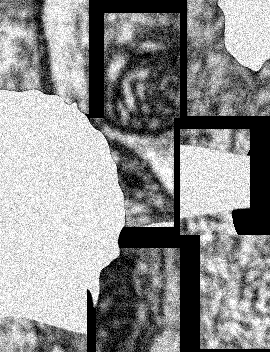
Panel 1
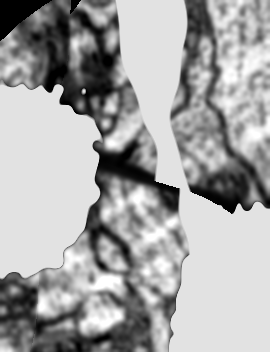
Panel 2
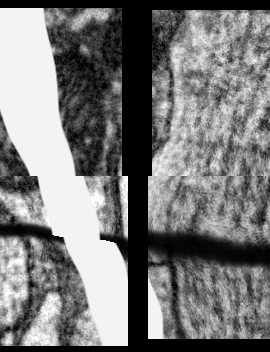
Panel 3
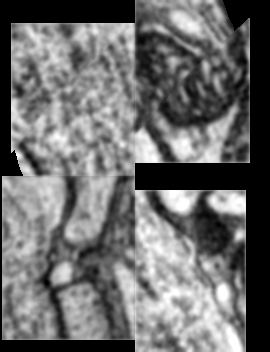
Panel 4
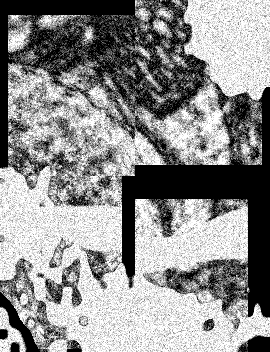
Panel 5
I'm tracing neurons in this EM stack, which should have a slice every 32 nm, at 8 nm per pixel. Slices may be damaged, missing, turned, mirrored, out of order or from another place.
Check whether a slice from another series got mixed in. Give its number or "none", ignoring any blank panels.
2

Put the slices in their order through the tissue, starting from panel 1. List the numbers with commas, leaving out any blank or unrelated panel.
1, 3, 5, 4

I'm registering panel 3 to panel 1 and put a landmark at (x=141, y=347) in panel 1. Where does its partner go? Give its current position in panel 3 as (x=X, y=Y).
(x=111, y=160)

